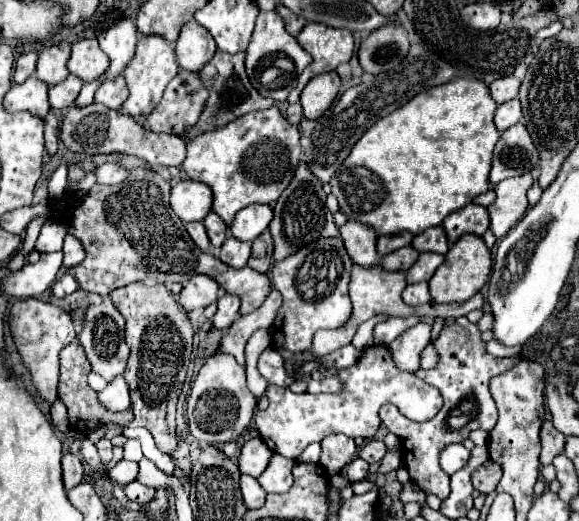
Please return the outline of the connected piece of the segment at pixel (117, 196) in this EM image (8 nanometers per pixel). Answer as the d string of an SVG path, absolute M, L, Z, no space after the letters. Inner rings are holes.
M133 169L119 185L93 185L93 189L79 199L73 209L67 231L75 235L85 247L85 261L69 271L75 275L81 289L87 293L109 295L113 289L135 281L185 281L193 273L213 277L227 293L241 297L241 314L261 307L271 291L271 281L265 273L251 267L233 269L217 257L203 253L191 241L183 221L169 205L171 185L151 169Z

